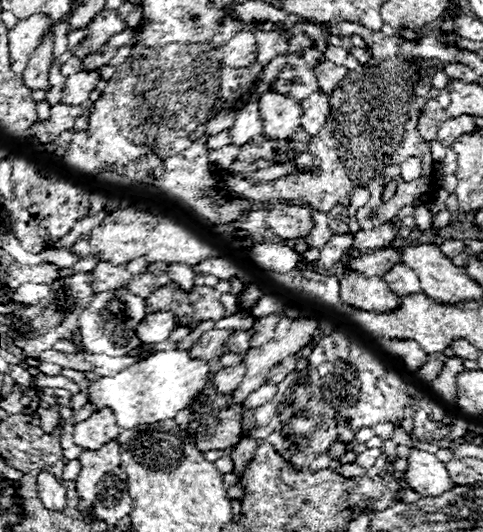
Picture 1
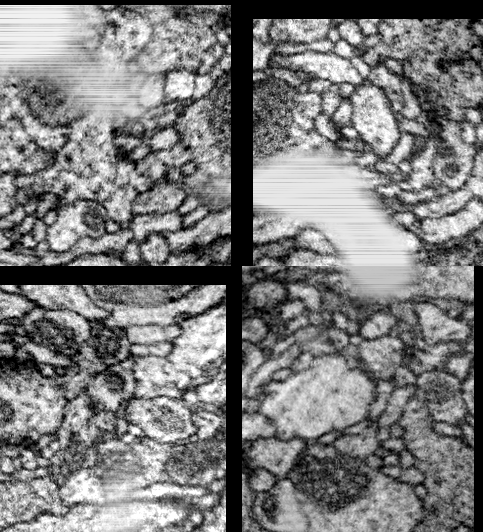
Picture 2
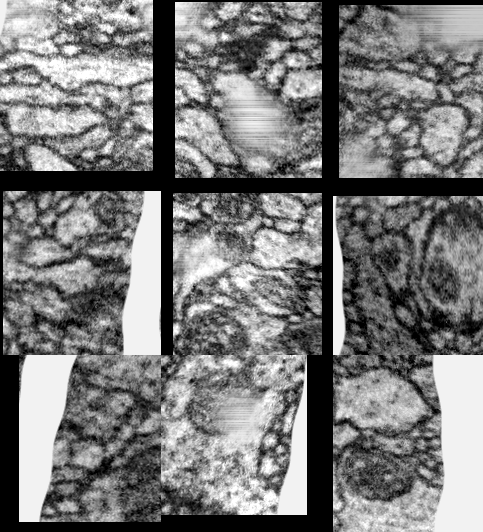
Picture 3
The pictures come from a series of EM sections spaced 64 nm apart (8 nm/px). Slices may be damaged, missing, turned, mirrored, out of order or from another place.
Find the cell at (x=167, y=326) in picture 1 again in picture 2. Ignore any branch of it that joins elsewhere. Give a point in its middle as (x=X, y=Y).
(x=255, y=329)

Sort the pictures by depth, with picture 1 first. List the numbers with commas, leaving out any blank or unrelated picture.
1, 2, 3

